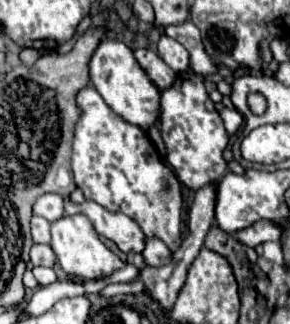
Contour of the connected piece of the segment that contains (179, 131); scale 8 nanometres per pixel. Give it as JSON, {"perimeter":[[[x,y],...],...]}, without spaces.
{"perimeter":[[[180,73],[174,85],[162,91],[160,131],[166,145],[166,159],[186,187],[200,189],[206,183],[218,181],[222,175],[226,175],[228,165],[222,159],[222,151],[228,145],[228,133],[212,99],[206,93],[204,79],[198,73]]]}

